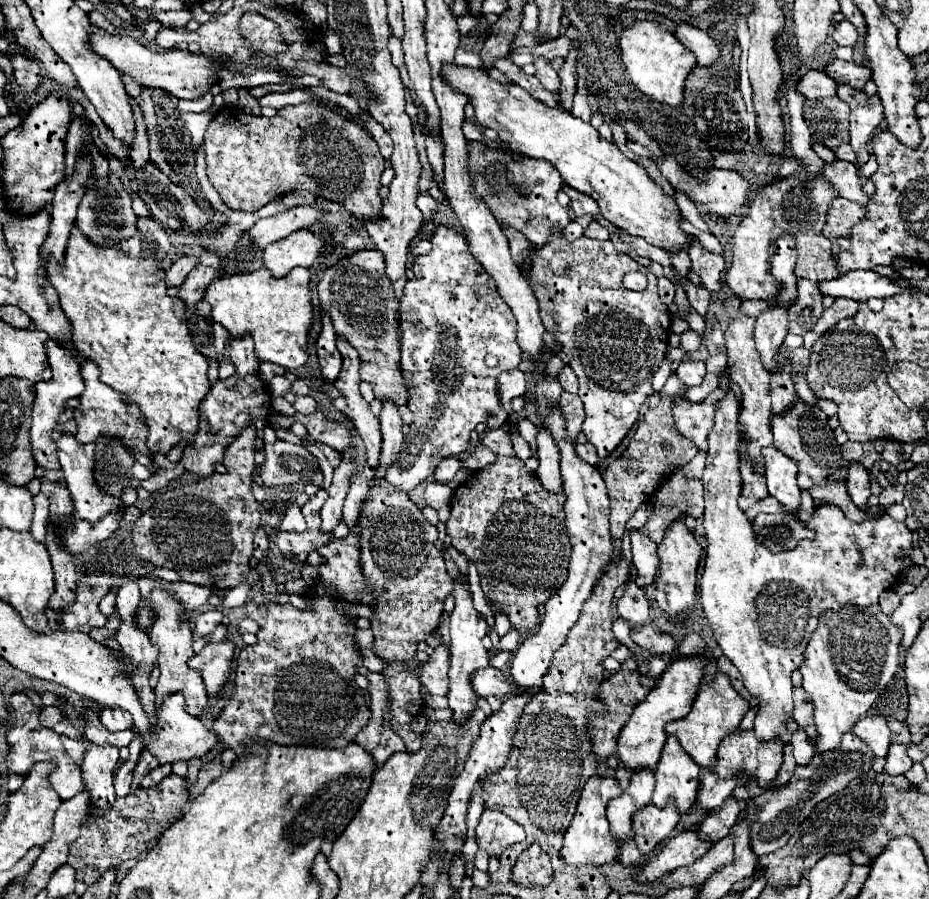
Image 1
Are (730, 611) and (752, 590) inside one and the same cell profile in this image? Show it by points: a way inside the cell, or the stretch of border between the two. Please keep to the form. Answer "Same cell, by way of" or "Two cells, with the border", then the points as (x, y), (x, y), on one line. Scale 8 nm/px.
Same cell, by way of (739, 596)

